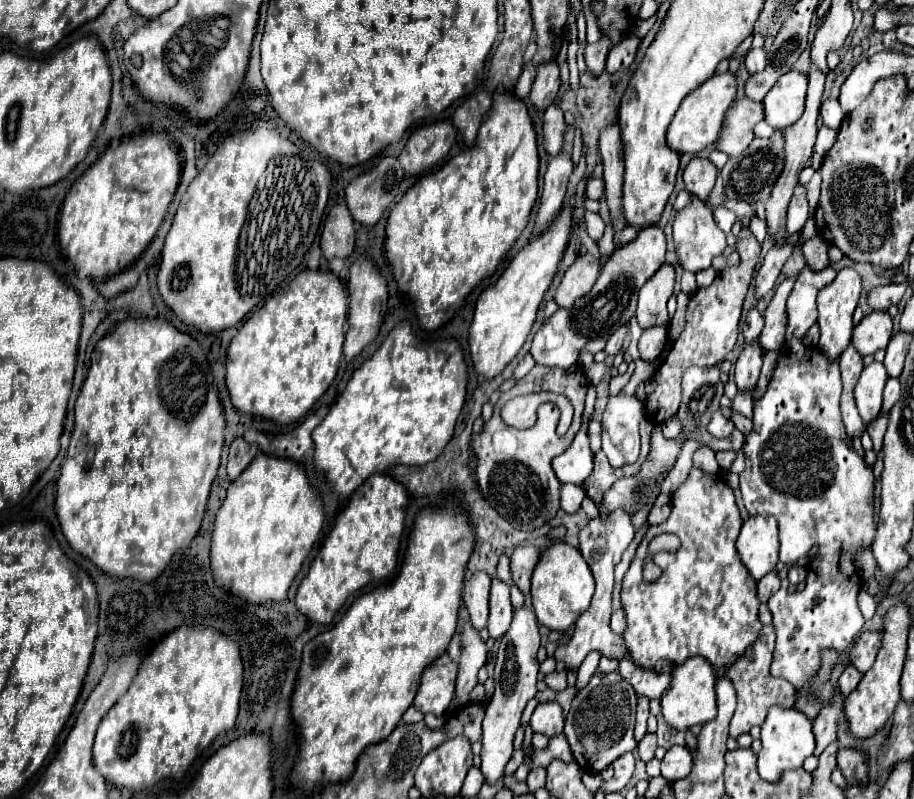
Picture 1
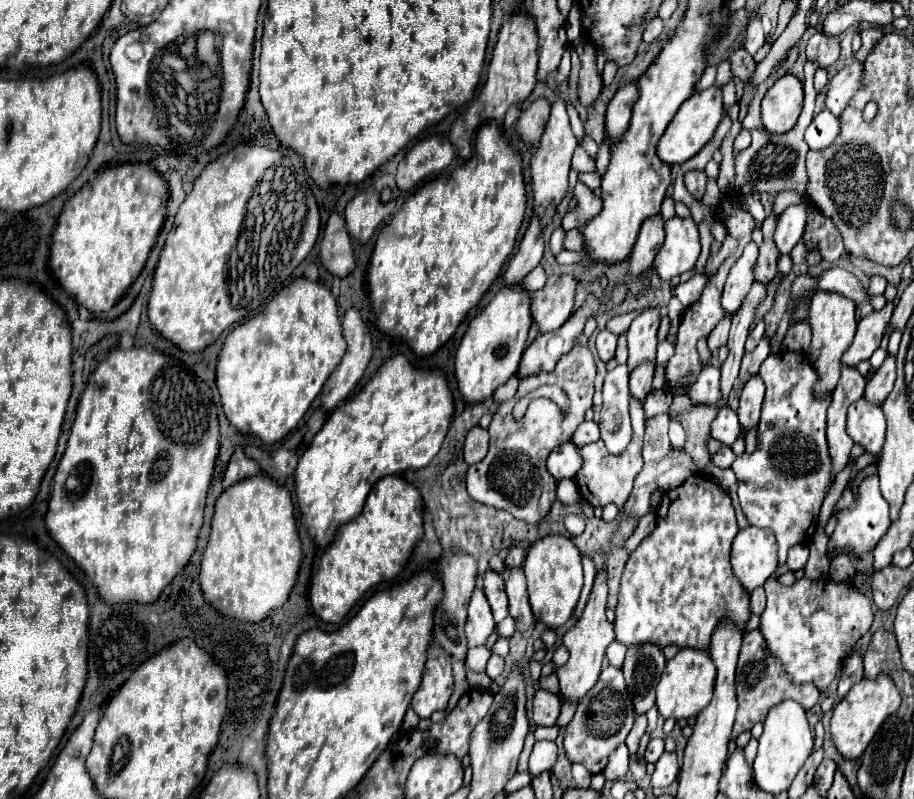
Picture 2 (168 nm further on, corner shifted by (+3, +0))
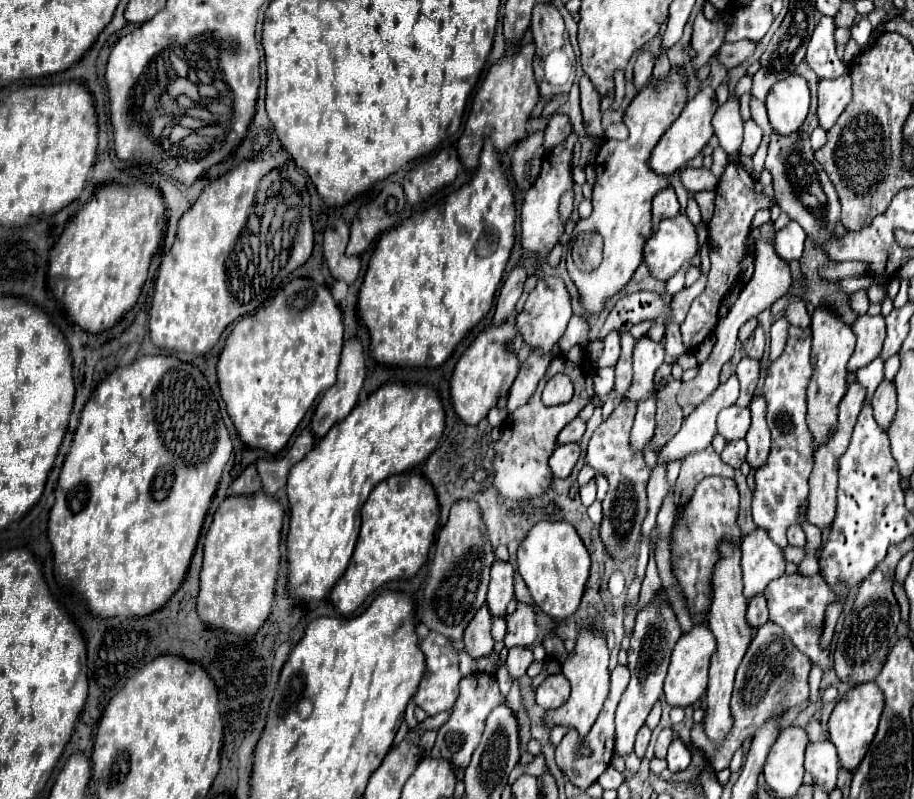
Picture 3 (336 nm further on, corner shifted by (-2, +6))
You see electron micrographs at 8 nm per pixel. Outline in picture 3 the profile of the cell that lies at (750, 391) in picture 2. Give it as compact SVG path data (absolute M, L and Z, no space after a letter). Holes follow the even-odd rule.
M757 397L751 401L749 405L751 409L751 429L747 433L747 463L751 465L751 469L761 469L761 465L765 465L767 457L769 457L769 449L771 449L771 435L765 423L765 397Z

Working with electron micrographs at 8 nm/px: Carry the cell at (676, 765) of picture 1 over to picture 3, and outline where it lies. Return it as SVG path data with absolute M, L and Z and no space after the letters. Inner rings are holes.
M673 739L673 743L669 745L669 753L667 753L667 767L669 771L683 771L687 769L687 765L691 763L691 753L685 747L685 743L681 739Z

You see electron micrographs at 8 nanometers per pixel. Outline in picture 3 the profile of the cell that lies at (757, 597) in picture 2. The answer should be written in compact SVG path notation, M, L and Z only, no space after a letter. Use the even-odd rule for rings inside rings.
M757 595L757 597L753 597L749 601L749 607L747 607L747 623L757 629L757 627L765 625L767 621L769 621L769 617L767 617L767 601L765 601L763 595Z

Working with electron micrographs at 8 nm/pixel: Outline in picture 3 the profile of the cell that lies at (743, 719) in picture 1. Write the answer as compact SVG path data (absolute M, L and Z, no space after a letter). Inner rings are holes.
M767 621L763 627L757 629L755 639L751 641L735 677L735 689L731 697L731 713L733 713L733 727L729 737L725 737L723 743L711 747L709 751L709 739L705 735L703 723L695 723L691 729L691 741L697 749L701 749L707 755L707 761L715 771L721 771L729 767L733 753L743 745L745 739L753 737L753 733L771 717L777 709L789 709L799 703L803 703L809 697L809 671L811 661L807 655L803 655L789 637L785 637L783 629Z

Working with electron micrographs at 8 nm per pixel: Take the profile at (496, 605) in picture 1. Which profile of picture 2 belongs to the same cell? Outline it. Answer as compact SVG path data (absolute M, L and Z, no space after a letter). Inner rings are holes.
M488 569L486 575L484 575L482 589L484 589L486 597L488 597L490 607L492 607L494 621L500 623L508 615L508 597L506 597L506 591L504 591L504 577L498 575L496 571Z

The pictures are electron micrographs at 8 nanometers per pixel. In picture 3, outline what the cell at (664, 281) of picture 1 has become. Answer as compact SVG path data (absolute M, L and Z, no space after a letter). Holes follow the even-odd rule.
M641 337L635 345L633 353L633 383L627 389L625 399L633 403L645 401L645 397L653 395L657 391L655 373L663 365L663 347L661 343L653 343L647 337Z

